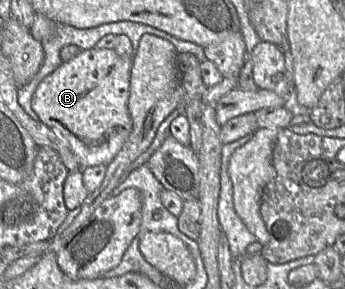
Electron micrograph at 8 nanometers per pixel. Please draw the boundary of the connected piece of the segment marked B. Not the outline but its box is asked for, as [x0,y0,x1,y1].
[32,48,133,169]

